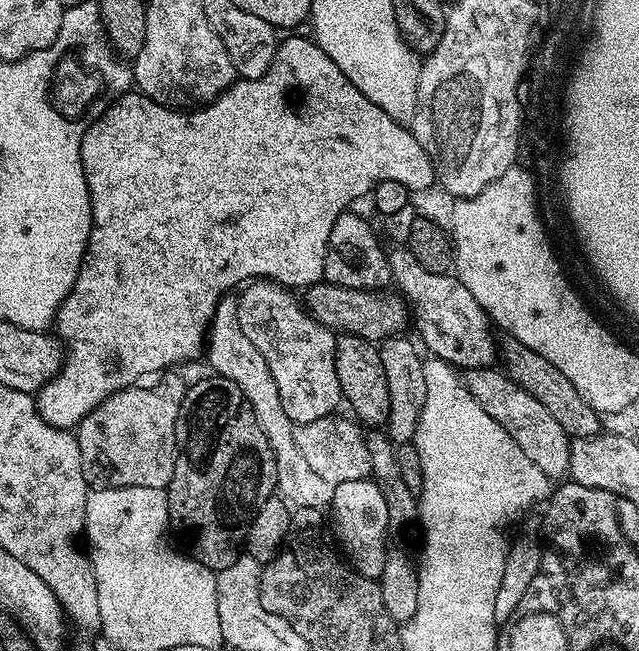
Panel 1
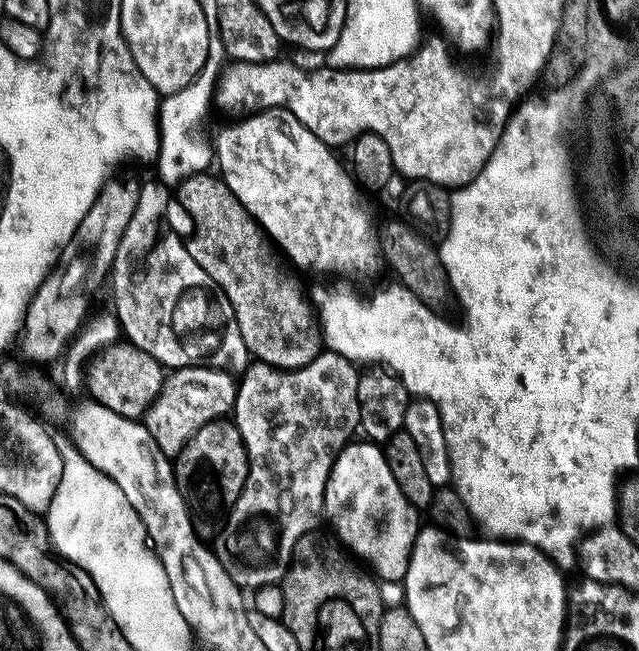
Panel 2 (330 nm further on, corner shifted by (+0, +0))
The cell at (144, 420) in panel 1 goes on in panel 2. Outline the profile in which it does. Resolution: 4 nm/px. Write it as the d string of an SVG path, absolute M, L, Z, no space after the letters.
M189 366L169 371L158 398L142 417L154 442L170 458L176 457L188 439L210 420L224 418L236 407L238 384L229 373L207 366Z

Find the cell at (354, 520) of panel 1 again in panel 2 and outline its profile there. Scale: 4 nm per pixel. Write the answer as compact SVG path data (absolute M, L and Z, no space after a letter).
M349 442L337 454L334 466L330 470L330 478L326 482L323 515L332 523L337 538L357 556L357 558L355 557L357 561L365 560L373 568L371 571L381 581L396 580L396 582L400 582L403 581L406 574L412 543L416 540L418 512L408 501L406 494L402 494L402 490L398 490L398 481L395 480L394 474L390 474L390 466L384 457L383 447L376 442L363 443Z

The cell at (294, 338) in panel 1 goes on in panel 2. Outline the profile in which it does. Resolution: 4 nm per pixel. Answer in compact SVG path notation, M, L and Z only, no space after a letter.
M327 350L292 371L281 371L268 364L252 362L239 377L234 423L248 451L248 473L242 494L238 494L223 521L224 541L220 544L218 560L233 577L238 578L245 589L257 587L258 582L251 576L252 568L262 567L264 560L291 557L292 547L322 520L324 491L330 470L337 454L349 443L351 436L348 435L358 428L359 381L360 376L351 361Z

